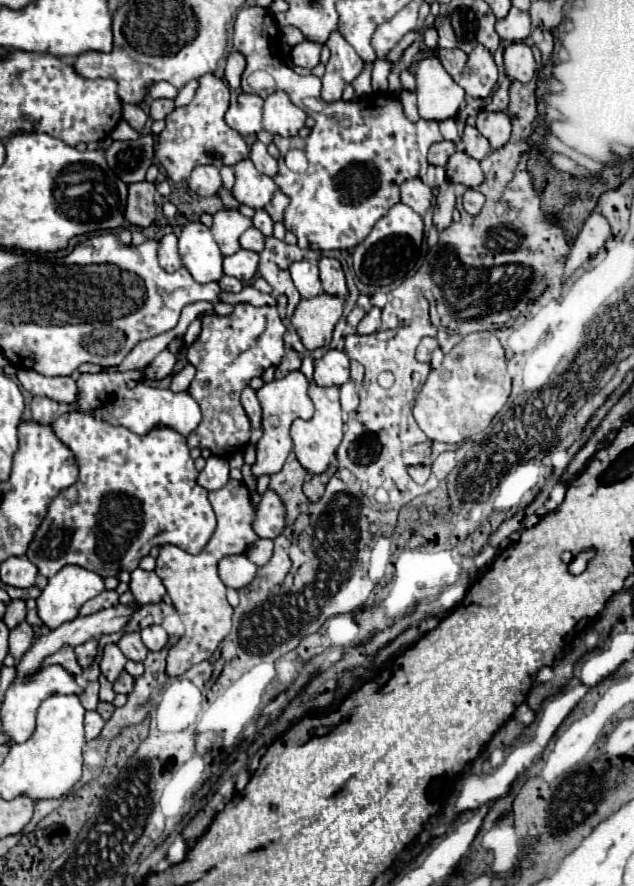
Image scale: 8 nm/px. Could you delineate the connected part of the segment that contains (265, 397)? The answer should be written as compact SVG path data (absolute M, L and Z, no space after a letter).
M291 371L287 377L283 379L273 379L271 383L265 383L259 391L257 391L257 399L261 403L263 409L263 437L257 441L257 463L251 467L253 473L259 475L273 475L277 473L291 447L291 435L289 435L289 427L295 419L311 419L313 417L313 401L309 399L309 381L301 371Z

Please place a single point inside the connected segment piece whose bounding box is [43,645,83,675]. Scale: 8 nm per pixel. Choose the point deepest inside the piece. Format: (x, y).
(65, 656)

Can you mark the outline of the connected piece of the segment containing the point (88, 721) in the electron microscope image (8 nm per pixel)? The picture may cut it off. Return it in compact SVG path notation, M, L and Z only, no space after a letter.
M87 711L85 713L85 737L87 737L87 741L99 737L103 725L105 725L105 721L101 719L101 715L97 711Z

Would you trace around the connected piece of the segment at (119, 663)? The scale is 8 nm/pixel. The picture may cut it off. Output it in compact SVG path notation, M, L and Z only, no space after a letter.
M113 643L105 645L103 649L103 657L101 657L101 673L111 681L115 683L119 673L125 669L125 663L127 663L127 657L121 653L121 649Z

